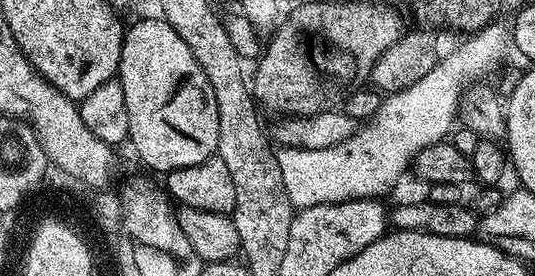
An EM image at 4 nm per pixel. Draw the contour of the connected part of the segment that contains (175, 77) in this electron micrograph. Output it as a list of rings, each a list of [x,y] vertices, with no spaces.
[[[164,18],[156,19],[137,20],[124,29],[116,79],[121,81],[123,94],[127,94],[128,143],[137,151],[136,159],[168,174],[195,166],[216,153],[219,106],[207,74],[195,62],[195,54],[187,50],[187,42]]]

